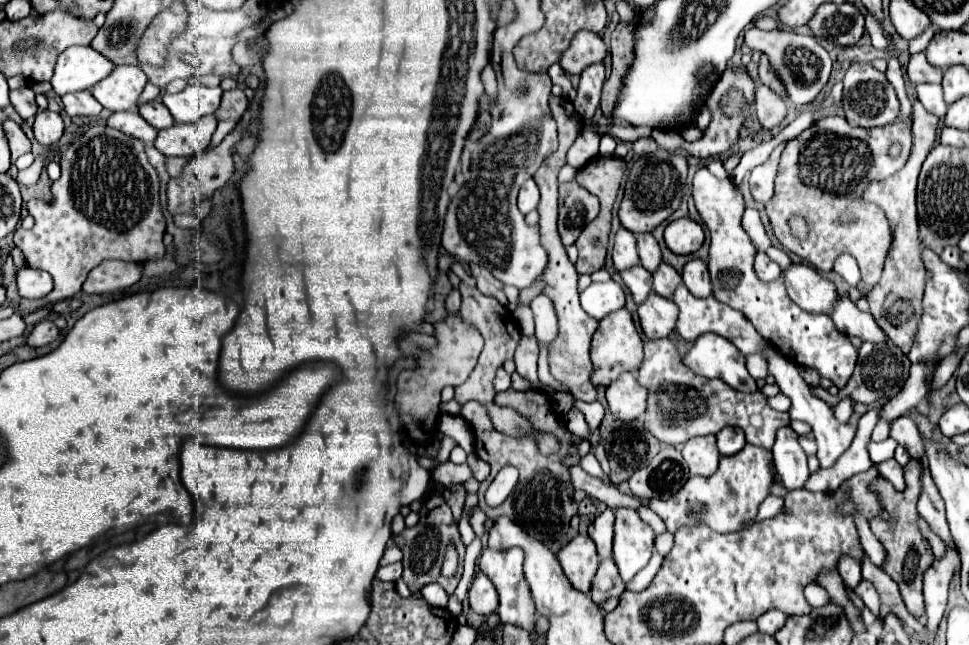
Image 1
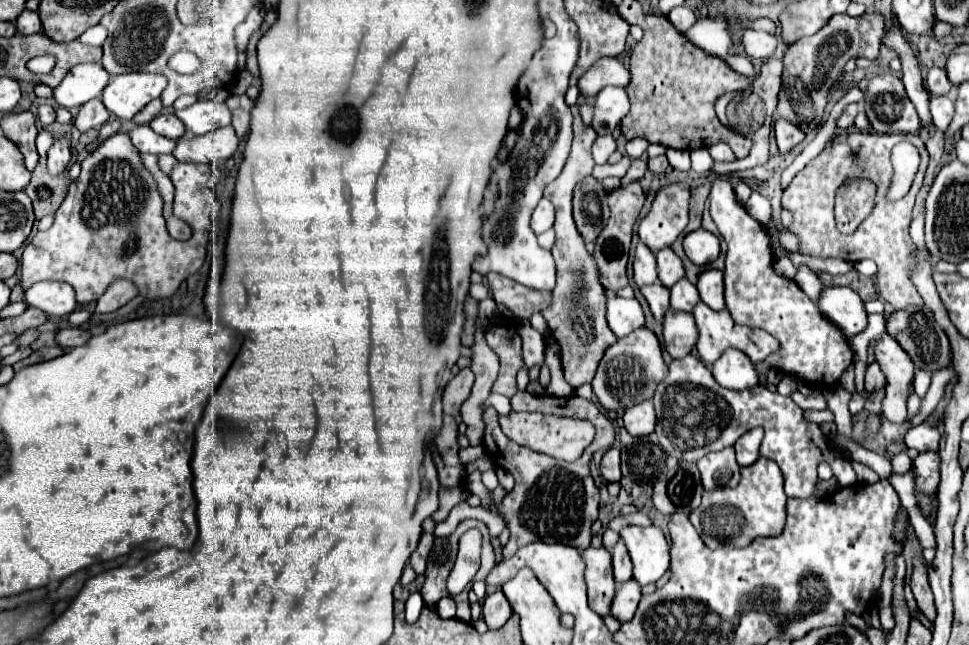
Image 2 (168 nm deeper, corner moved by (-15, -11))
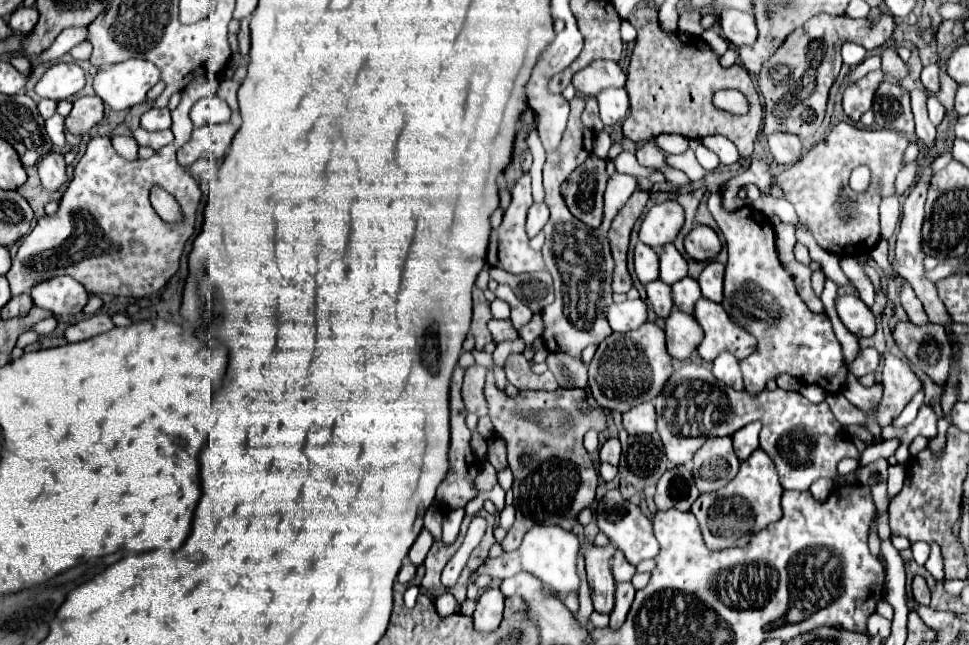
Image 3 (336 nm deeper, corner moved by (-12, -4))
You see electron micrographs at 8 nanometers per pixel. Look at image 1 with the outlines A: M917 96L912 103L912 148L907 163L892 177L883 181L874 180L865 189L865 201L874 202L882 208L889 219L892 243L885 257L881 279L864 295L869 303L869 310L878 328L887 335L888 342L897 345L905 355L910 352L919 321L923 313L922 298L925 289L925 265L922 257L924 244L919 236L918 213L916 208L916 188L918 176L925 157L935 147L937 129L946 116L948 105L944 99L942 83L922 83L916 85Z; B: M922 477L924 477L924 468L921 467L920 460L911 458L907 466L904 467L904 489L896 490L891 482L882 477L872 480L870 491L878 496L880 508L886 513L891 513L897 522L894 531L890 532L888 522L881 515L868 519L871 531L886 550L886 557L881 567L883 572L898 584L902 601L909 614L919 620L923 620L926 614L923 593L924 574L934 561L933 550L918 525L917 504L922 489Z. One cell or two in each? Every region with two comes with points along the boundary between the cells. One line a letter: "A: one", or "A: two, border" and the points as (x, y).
A: two, border (915, 100), (928, 112), (933, 113), (941, 120)
B: one

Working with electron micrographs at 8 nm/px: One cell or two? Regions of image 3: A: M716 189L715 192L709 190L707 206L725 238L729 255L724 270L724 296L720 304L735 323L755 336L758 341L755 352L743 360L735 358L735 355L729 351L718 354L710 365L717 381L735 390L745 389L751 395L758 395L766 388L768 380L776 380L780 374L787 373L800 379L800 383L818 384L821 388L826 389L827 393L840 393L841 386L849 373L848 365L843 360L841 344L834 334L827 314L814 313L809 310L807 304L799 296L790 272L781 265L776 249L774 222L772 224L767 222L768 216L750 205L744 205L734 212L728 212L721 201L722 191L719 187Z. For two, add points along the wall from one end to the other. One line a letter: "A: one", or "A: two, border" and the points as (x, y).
A: two, border (740, 360), (739, 367), (744, 388)

